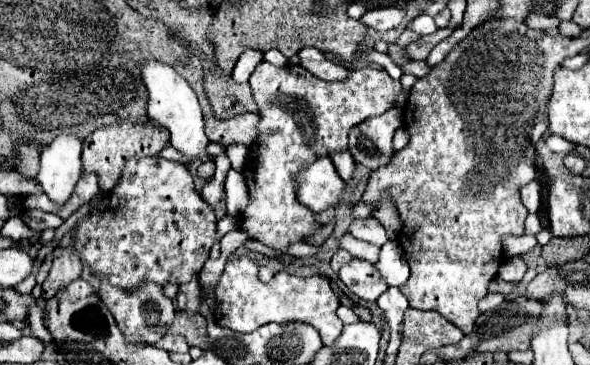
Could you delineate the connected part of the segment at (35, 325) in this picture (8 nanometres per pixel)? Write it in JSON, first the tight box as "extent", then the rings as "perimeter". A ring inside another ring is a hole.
{"extent":[29,305,53,345],"perimeter":[[[31,305],[29,307],[29,327],[31,327],[31,333],[37,339],[47,341],[49,345],[53,345],[53,339],[51,339],[51,335],[47,333],[47,329],[43,325],[43,309],[39,305]]]}

